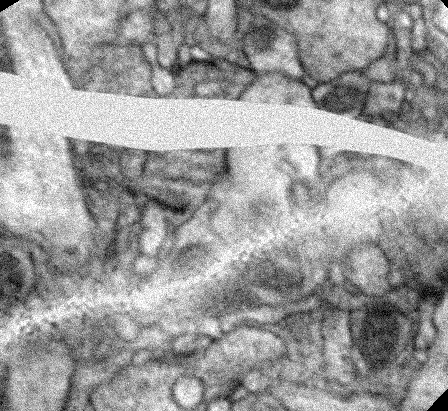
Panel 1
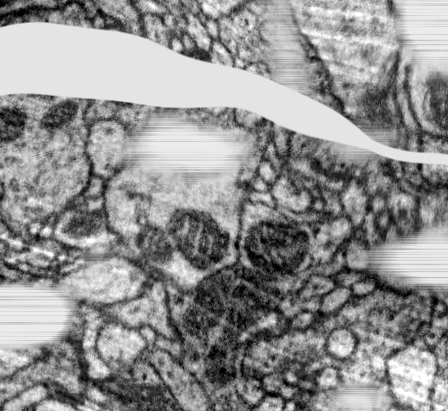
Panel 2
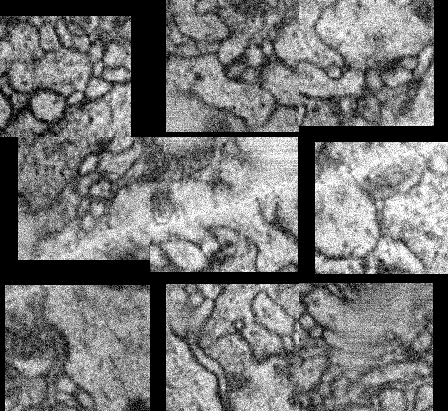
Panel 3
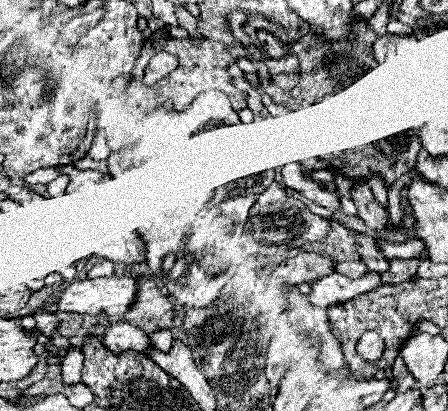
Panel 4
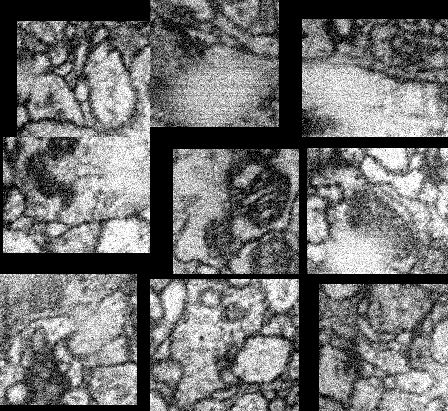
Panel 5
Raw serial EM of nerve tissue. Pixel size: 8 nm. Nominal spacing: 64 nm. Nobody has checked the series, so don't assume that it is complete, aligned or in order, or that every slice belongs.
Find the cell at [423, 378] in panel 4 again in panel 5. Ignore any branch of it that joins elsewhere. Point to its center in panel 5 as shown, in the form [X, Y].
[262, 359]

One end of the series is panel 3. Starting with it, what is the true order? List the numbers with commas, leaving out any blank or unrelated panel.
3, 1, 2, 5, 4

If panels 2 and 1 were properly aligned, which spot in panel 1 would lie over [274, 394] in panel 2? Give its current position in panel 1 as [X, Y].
[268, 378]

